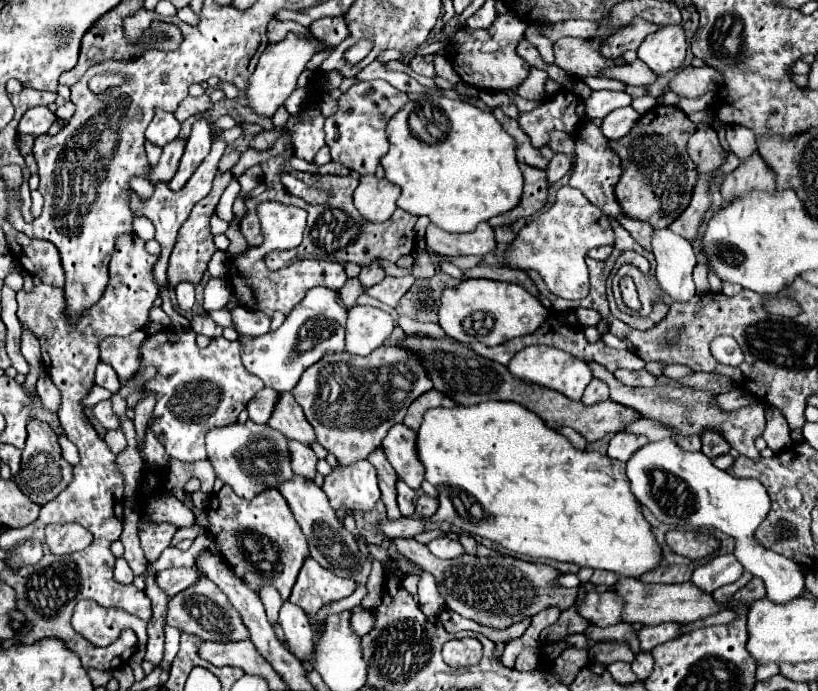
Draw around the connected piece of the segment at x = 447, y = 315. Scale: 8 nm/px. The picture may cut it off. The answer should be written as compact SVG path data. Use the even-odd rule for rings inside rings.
M464 280L456 288L448 288L440 296L440 326L442 330L464 344L482 342L498 346L518 336L536 332L546 320L546 308L538 298L526 292L518 284L494 282L494 280ZM484 312L484 314L478 314Z

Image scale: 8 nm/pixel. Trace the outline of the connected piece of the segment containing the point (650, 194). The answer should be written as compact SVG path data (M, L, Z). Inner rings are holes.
M656 106L636 122L628 136L610 140L610 148L620 156L620 162L628 164L616 184L616 198L628 216L646 220L654 228L668 228L684 212L696 184L696 166L686 152L686 142L694 132L696 124L682 110Z

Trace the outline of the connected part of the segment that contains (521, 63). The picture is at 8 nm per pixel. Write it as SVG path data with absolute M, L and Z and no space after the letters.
M506 12L498 16L490 28L466 32L466 28L460 28L454 36L454 44L460 46L460 50L454 54L454 70L460 74L460 78L480 90L512 90L522 84L522 80L528 76L530 66L524 58L518 56L516 48L520 40L524 38L524 30L528 28L526 22L516 18L512 12Z

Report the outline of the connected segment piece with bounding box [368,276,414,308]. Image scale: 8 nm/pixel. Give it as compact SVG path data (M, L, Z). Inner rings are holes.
M386 276L380 284L372 286L368 290L368 295L384 304L388 304L390 308L396 308L398 306L398 300L410 290L410 286L414 284L414 278L412 276L404 276L404 278L392 278L392 276Z

